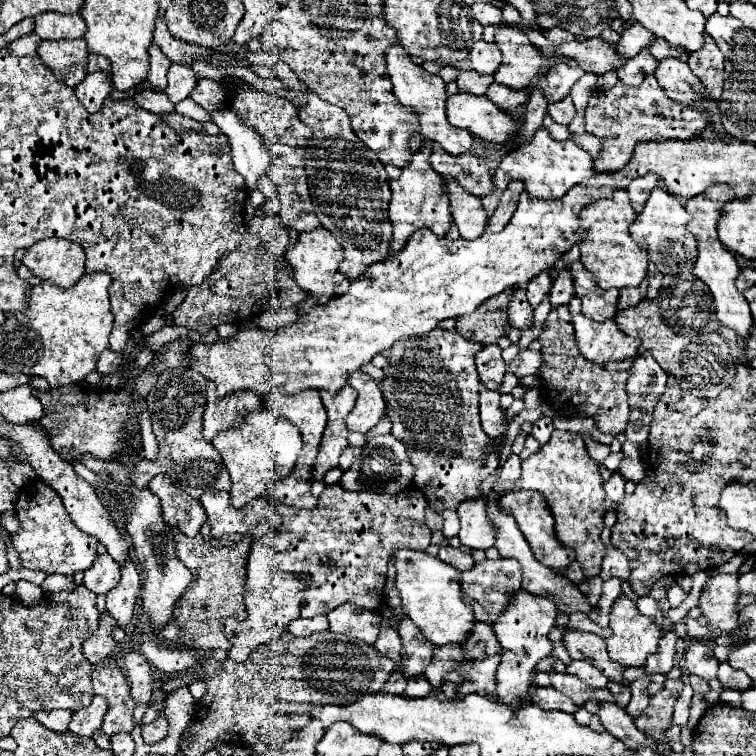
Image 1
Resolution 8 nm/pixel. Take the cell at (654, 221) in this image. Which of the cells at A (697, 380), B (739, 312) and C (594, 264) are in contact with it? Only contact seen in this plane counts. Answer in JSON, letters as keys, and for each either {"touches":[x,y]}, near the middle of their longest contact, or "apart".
{"A":{"touches":[678,274]},"B":{"touches":[691,232]},"C":{"touches":[638,241]}}

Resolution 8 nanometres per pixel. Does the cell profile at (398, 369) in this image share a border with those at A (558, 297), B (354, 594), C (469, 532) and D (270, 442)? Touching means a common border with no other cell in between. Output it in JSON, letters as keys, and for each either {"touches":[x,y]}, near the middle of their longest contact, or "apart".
{"A":"apart","B":{"touches":[421,492]},"C":{"touches":[469,498]},"D":"apart"}

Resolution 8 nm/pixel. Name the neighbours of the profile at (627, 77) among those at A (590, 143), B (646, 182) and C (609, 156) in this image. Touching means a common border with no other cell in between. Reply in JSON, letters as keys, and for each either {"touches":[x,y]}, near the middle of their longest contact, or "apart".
{"A":"apart","B":"apart","C":{"touches":[634,85]}}

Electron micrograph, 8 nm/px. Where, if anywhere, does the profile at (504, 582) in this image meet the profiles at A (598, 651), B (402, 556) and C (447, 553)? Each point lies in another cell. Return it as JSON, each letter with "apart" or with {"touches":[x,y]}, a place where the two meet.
{"A":"apart","B":{"touches":[460,584]},"C":{"touches":[468,568]}}

